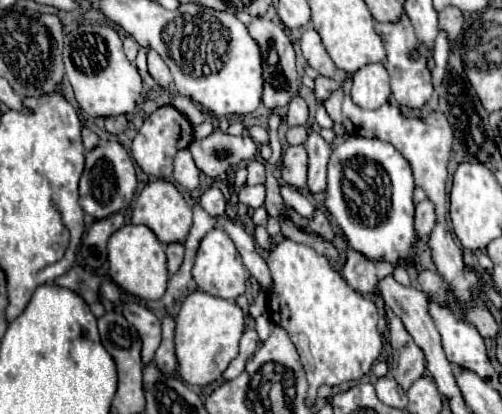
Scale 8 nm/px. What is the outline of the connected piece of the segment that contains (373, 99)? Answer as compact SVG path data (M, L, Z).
M367 64L353 74L351 98L359 108L379 108L391 96L389 74L383 64Z

